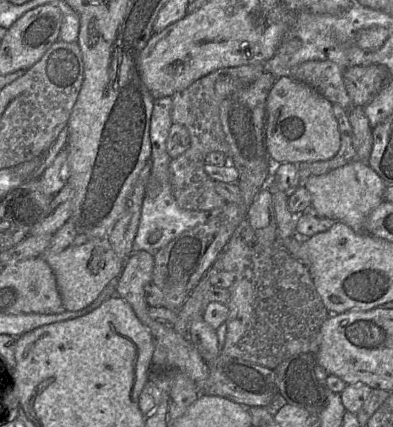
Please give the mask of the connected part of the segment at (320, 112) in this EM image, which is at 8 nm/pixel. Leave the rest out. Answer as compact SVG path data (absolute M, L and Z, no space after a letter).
M294 77L277 78L266 100L264 142L275 163L324 161L340 149L341 137L332 103L308 84Z

